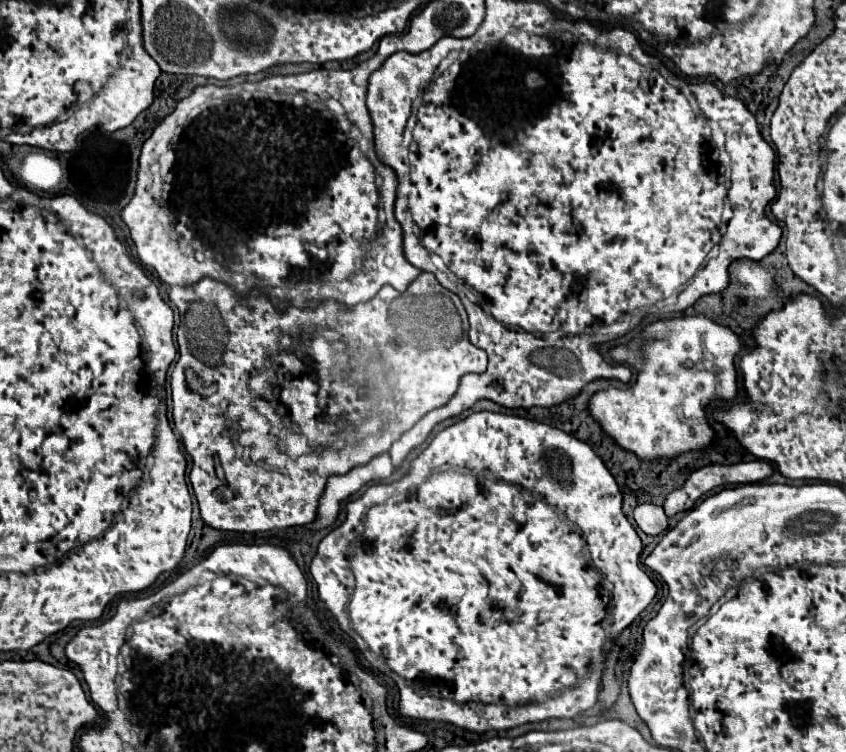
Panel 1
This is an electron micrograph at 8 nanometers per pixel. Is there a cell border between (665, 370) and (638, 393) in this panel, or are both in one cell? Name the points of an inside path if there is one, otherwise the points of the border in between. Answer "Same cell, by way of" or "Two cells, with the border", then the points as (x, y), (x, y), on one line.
Same cell, by way of (665, 358), (650, 370)

